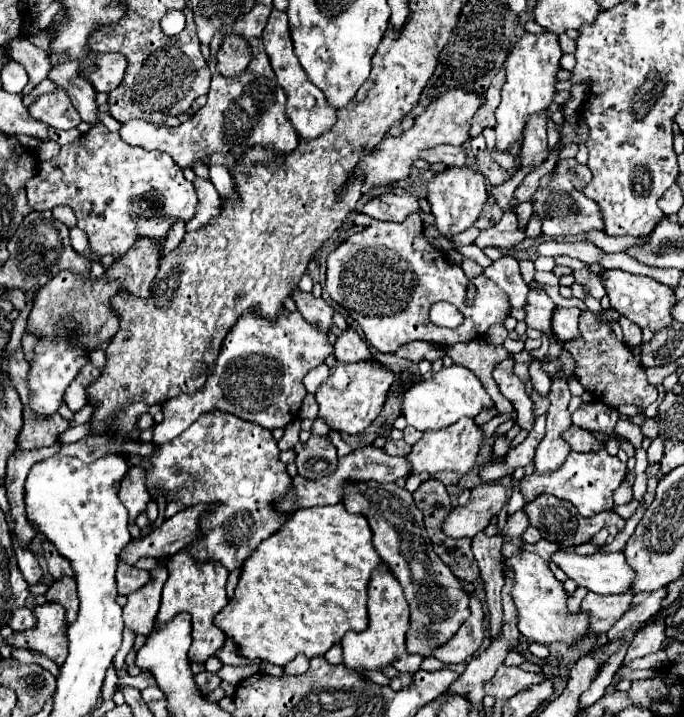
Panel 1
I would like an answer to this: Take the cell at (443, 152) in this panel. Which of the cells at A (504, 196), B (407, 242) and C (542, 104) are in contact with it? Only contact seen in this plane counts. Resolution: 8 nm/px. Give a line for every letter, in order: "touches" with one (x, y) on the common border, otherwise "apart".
A: apart
B: apart
C: apart

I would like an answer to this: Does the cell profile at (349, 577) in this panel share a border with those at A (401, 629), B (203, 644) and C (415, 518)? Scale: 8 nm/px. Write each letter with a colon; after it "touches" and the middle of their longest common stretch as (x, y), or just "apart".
A: touches (366, 606)
B: touches (216, 625)
C: touches (368, 525)

